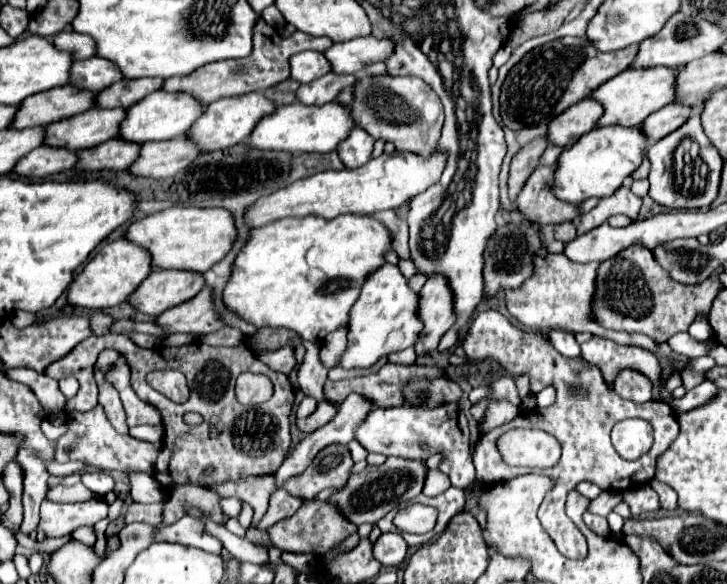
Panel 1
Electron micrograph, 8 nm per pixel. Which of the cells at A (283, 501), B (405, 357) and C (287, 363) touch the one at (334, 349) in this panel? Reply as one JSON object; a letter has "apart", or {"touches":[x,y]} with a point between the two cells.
{"A":"apart","B":"apart","C":"apart"}

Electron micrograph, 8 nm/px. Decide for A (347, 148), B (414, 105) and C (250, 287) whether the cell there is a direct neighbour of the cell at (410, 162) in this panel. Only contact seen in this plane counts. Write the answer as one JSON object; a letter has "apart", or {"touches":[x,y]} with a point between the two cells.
{"A":{"touches":[359,166]},"B":{"touches":[417,154]},"C":{"touches":[313,215]}}

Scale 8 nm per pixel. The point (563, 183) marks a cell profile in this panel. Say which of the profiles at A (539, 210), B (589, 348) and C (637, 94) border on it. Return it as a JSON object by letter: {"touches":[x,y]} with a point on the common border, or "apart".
{"A":{"touches":[555,196]},"B":"apart","C":{"touches":[618,125]}}

